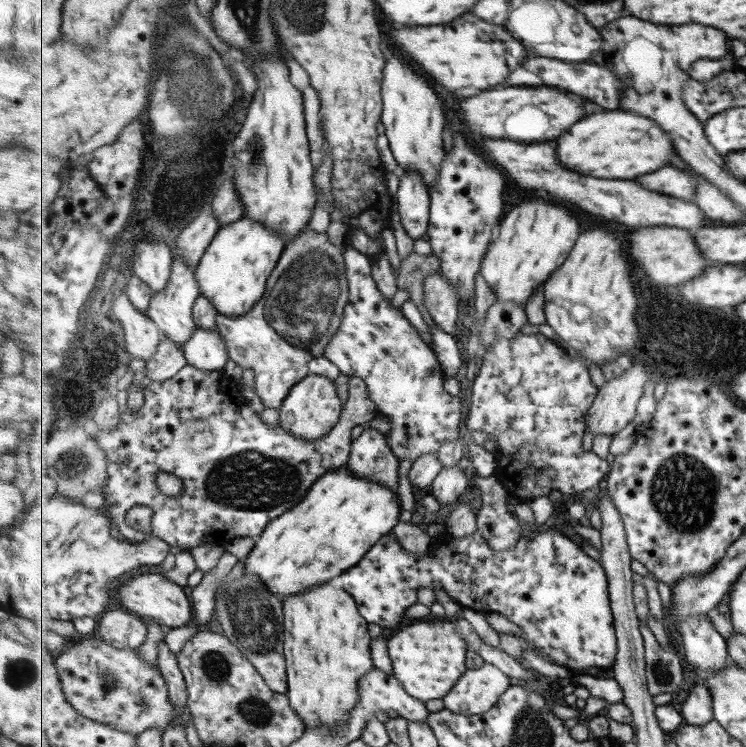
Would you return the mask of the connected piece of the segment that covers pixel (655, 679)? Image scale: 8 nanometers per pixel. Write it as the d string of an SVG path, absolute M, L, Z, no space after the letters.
M639 622L639 626L646 646L646 679L649 692L653 696L665 692L676 693L685 678L681 658L672 650L663 650L647 623Z

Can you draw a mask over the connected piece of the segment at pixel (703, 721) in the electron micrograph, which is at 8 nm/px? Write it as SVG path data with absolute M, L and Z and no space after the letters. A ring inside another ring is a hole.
M697 685L684 696L681 715L684 723L705 726L715 719L714 700L709 688Z

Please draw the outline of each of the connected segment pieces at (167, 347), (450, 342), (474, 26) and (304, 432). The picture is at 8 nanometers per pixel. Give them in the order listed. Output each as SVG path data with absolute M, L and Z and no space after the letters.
M163 336L158 346L158 354L146 362L147 381L165 382L175 377L187 365L183 345Z
M428 321L428 326L433 337L432 347L437 353L440 363L443 364L443 370L447 372L448 376L460 378L465 367L461 349L459 350L459 346L457 346L457 339L441 327L433 327L431 321Z
M473 14L459 16L445 26L427 26L427 28L399 28L391 32L395 48L407 54L435 86L457 90L457 88L475 88L485 91L496 88L509 74L529 56L527 48L517 42L503 26L487 24L486 20Z
M310 374L292 389L278 413L280 426L295 438L319 440L338 426L343 411L343 402L339 400L333 380L326 376Z

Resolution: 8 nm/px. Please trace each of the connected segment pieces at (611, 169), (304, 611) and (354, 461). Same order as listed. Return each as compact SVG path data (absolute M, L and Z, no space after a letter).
M625 110L589 116L557 138L557 154L565 168L599 178L633 180L667 166L679 155L675 143L655 121Z
M332 581L319 584L301 595L287 597L283 601L283 614L290 707L304 720L307 729L319 729L323 725L331 729L345 727L350 722L352 710L362 702L360 682L375 668L371 654L370 623L359 612L354 597L345 589L335 586Z
M364 428L352 443L348 470L361 478L380 482L399 494L399 460L388 444L389 436Z

